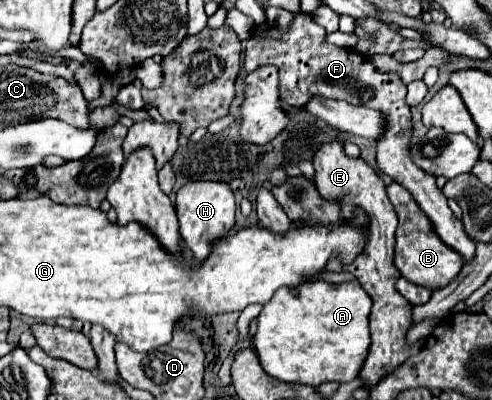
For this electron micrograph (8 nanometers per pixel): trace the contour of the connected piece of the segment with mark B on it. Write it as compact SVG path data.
M392 182L386 186L386 192L388 192L388 198L400 218L400 226L396 230L396 268L400 270L400 274L406 280L410 280L418 286L424 286L432 292L448 286L464 268L464 258L454 248L446 246L440 240L432 222L420 210L416 200L404 186L400 186L398 182Z

